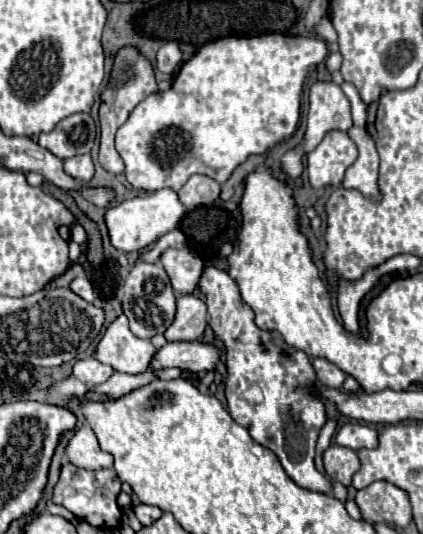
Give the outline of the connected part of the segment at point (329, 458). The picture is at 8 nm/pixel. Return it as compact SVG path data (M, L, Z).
M332 443L324 451L322 463L324 463L324 471L330 475L330 479L340 481L344 487L352 485L352 475L360 469L356 451L348 449L348 447L340 447L336 443Z

